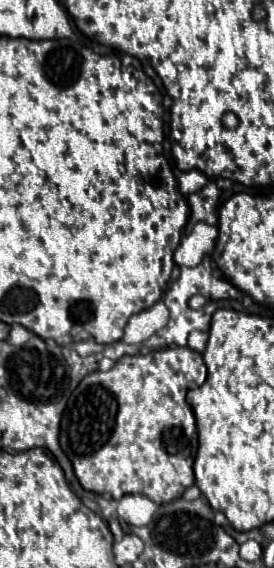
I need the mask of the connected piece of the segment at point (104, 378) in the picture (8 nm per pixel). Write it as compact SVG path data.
M169 347L150 355L122 357L110 371L94 371L82 379L64 409L60 445L74 465L80 485L94 493L110 493L120 499L126 493L142 493L158 505L182 497L194 485L194 457L198 451L198 429L186 393L206 379L206 365L200 353L190 347Z

